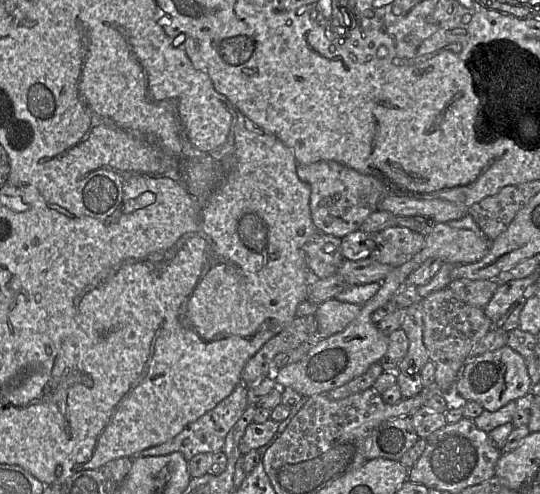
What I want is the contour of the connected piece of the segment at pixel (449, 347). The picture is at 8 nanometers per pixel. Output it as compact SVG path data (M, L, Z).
M445 287L422 298L424 309L423 341L430 360L435 364L435 384L444 393L454 392L458 375L466 363L471 350L493 328L483 308L459 300Z

